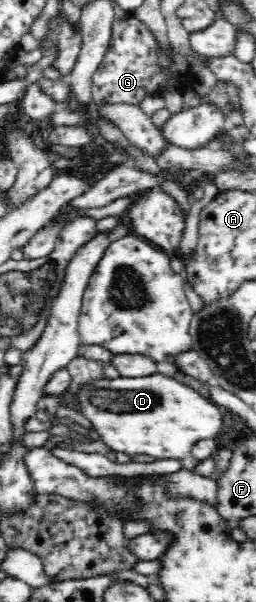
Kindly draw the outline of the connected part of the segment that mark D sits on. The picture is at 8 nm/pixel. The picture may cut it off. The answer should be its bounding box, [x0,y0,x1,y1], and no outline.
[77,373,224,472]

